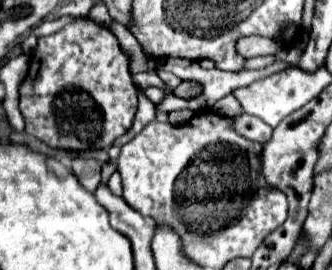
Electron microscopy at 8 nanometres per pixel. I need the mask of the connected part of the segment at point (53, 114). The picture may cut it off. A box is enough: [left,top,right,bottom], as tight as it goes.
[20,18,138,152]

